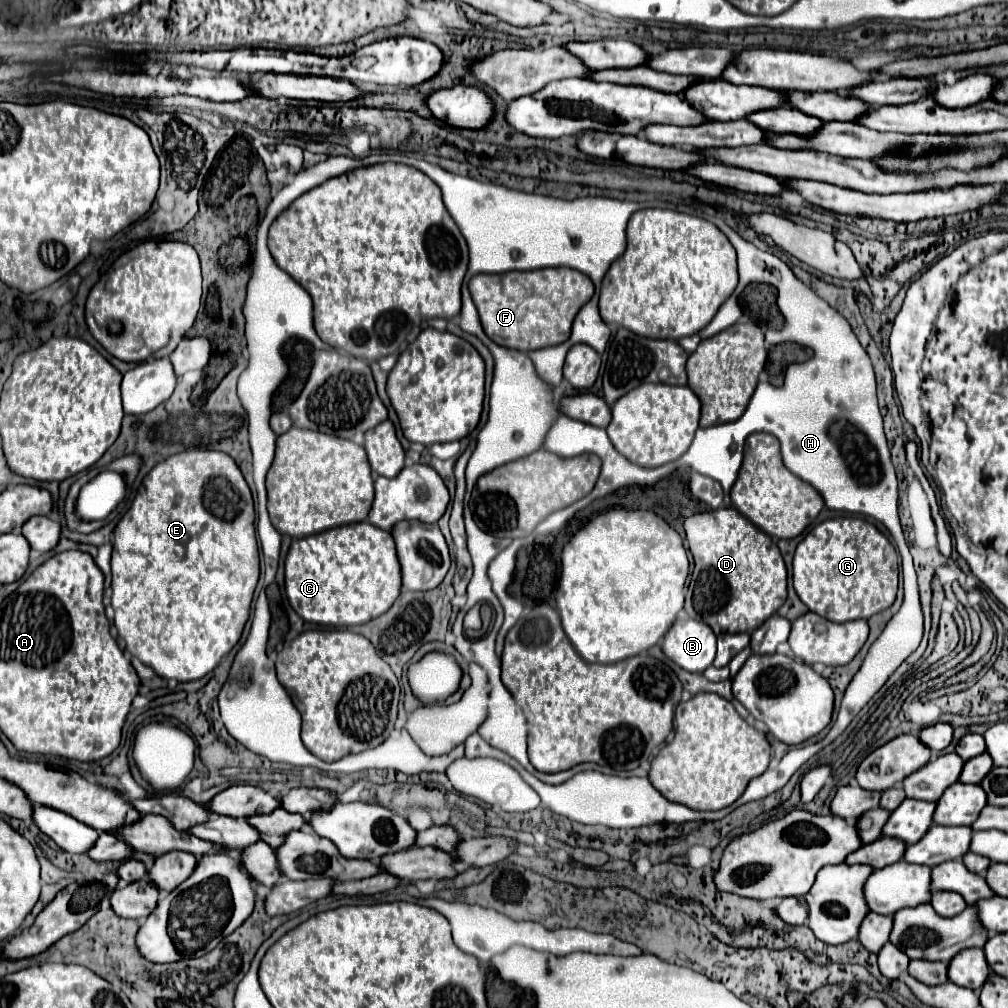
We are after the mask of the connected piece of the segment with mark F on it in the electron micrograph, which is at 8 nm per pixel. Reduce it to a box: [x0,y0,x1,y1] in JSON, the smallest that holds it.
[469,268,593,350]

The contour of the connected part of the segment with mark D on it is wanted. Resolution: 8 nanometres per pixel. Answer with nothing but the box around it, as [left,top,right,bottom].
[683,508,787,634]

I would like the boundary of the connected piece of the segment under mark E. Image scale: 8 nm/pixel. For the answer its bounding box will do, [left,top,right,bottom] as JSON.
[111,450,259,682]

